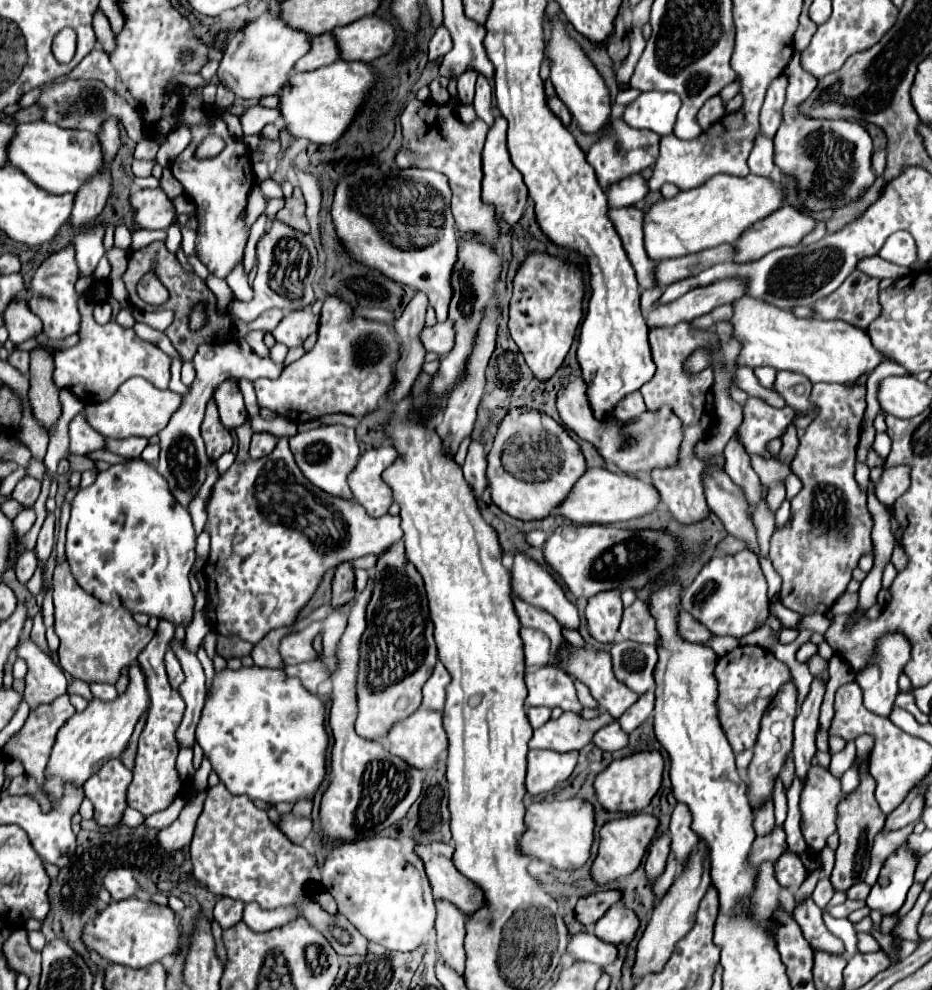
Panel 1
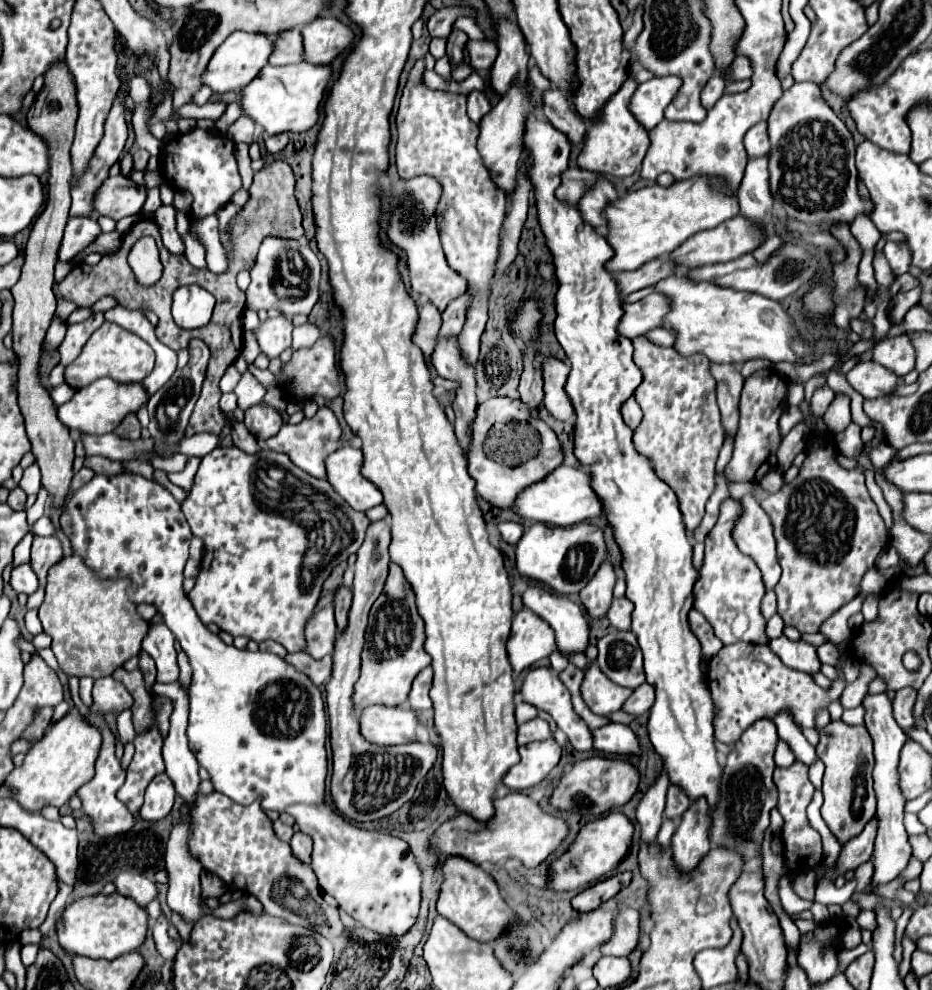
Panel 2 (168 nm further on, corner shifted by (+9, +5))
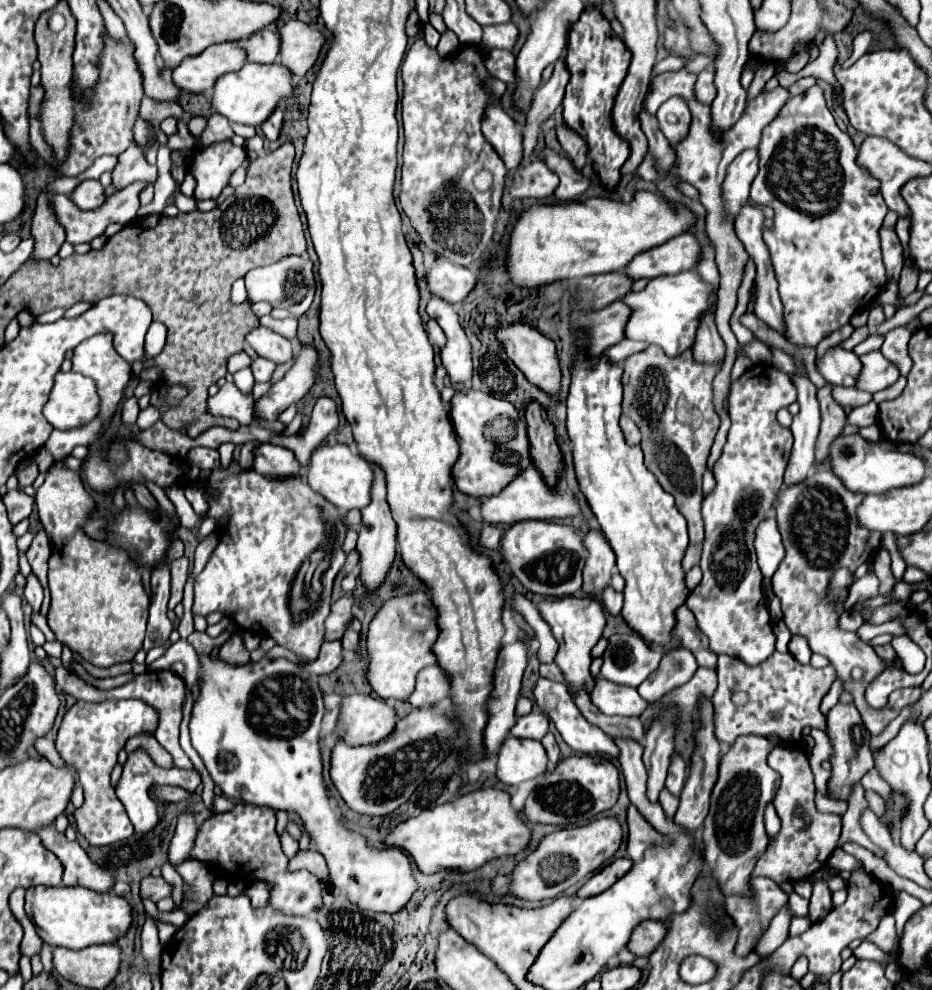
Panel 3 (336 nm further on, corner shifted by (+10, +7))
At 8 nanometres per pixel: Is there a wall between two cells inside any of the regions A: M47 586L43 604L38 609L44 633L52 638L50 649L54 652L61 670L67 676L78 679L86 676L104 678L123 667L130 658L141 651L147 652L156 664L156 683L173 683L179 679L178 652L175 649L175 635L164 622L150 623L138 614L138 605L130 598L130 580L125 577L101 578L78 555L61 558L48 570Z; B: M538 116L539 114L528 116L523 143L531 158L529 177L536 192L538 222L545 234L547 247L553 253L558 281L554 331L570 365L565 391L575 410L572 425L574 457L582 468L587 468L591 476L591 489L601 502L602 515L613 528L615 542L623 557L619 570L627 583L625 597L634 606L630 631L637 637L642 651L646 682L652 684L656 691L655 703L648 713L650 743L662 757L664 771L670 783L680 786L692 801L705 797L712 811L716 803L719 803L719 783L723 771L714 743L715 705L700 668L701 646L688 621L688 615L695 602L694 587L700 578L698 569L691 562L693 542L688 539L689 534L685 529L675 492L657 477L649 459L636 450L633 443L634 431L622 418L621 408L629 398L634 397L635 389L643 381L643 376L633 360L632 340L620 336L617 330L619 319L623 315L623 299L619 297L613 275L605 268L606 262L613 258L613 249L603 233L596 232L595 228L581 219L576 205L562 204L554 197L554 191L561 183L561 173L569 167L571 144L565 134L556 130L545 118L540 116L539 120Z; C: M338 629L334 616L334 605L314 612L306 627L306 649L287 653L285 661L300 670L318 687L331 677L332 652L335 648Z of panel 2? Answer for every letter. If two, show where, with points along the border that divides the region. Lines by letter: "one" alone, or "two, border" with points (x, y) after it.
A: two, border (149, 622), (146, 633), (141, 641), (142, 650)
B: one
C: two, border (304, 650), (315, 658), (328, 654), (331, 655)

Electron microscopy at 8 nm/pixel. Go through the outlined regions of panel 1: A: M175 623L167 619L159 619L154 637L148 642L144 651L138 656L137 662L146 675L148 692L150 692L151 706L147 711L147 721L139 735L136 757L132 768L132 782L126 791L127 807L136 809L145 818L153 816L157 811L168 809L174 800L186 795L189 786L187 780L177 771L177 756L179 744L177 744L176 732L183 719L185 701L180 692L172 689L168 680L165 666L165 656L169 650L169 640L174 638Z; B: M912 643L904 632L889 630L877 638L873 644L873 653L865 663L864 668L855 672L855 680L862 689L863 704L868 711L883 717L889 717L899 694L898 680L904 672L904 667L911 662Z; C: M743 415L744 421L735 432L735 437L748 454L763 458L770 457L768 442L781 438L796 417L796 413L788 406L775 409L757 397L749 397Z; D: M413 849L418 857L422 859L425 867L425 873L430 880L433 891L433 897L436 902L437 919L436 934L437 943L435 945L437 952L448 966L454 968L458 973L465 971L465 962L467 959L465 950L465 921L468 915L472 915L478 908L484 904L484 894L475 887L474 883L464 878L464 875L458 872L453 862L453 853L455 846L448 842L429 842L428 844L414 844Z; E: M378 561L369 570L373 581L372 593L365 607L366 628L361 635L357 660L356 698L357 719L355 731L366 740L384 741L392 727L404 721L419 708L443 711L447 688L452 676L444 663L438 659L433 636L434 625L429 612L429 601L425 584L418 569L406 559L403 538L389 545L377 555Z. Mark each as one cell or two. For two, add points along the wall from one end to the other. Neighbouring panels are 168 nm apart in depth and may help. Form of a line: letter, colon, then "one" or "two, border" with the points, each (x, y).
A: one
B: one
C: one
D: two, border (435, 898), (446, 898), (453, 902), (466, 916)
E: two, border (438, 659), (422, 685), (422, 706)

